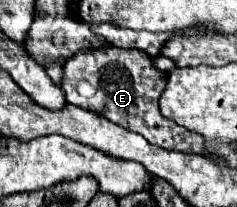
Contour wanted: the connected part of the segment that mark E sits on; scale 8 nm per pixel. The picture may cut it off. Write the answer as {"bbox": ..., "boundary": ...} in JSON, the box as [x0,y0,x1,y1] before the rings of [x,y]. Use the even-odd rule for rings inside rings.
{"bbox":[62,43,206,157],"boundary":[[[112,43],[98,47],[98,51],[78,51],[64,65],[62,89],[68,103],[96,111],[120,127],[138,131],[152,145],[206,157],[206,141],[202,135],[170,123],[158,111],[158,95],[166,89],[166,75],[154,67],[152,57],[144,55],[144,51],[118,49]]]}

